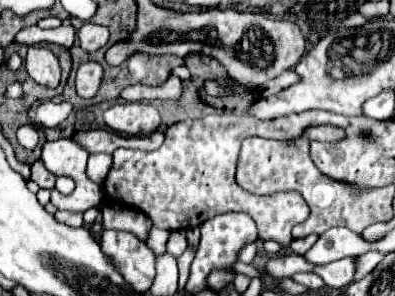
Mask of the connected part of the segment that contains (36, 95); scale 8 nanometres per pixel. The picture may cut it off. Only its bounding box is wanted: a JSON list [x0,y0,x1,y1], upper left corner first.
[17,72,61,104]

